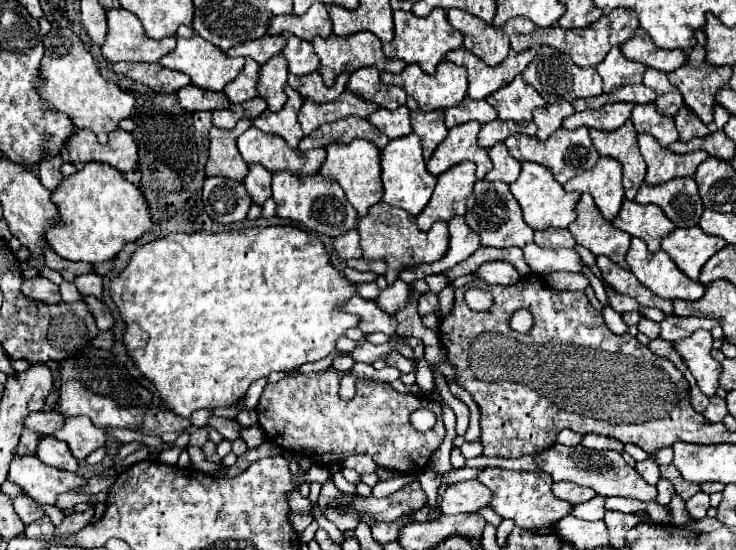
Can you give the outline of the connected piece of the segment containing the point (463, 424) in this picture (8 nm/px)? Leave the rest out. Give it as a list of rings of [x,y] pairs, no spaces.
[[[452,402],[452,410],[456,414],[456,434],[458,436],[464,436],[466,428],[468,428],[468,410],[466,410],[466,404],[462,402]]]

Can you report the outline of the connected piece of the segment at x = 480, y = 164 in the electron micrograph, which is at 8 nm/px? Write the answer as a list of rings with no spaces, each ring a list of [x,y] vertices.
[[[466,122],[462,126],[450,128],[442,146],[438,146],[434,156],[428,160],[428,172],[432,176],[440,176],[450,166],[456,166],[460,162],[470,160],[476,164],[478,180],[484,180],[492,168],[492,162],[486,154],[486,150],[480,148],[476,142],[478,132],[480,132],[478,122]]]

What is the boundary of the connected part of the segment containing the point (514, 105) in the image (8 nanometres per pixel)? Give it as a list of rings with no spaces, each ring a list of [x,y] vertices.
[[[516,76],[508,86],[486,96],[486,102],[490,102],[498,110],[500,120],[514,122],[532,122],[534,108],[546,106],[546,100],[532,86],[528,86],[522,76]]]

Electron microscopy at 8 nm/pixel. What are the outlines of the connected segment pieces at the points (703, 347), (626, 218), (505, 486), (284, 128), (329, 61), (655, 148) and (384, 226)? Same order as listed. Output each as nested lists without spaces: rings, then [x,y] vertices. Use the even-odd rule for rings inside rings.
[[[698,330],[698,332],[690,334],[688,338],[680,338],[674,342],[674,348],[678,350],[678,354],[686,362],[688,370],[696,378],[700,390],[708,398],[714,396],[714,392],[718,388],[718,374],[720,374],[720,366],[718,366],[718,362],[714,362],[712,354],[710,354],[712,342],[714,340],[708,330]]]
[[[624,200],[620,214],[612,224],[630,236],[642,238],[648,244],[648,250],[660,250],[660,242],[676,228],[658,206],[638,206],[632,200]]]
[[[484,468],[484,470],[480,470],[476,480],[480,484],[488,486],[488,490],[492,492],[490,506],[494,508],[494,512],[498,512],[502,518],[512,518],[516,522],[516,526],[526,528],[526,530],[550,528],[554,522],[568,516],[572,510],[572,504],[562,502],[560,498],[556,498],[552,494],[552,490],[550,490],[552,478],[550,478],[550,474],[546,474],[542,470],[510,472],[510,470],[502,470],[502,468]]]
[[[288,86],[288,102],[282,106],[282,110],[278,112],[270,112],[270,110],[264,110],[262,116],[258,116],[256,120],[252,120],[252,124],[262,130],[262,132],[268,132],[268,134],[276,134],[280,138],[286,140],[288,148],[296,150],[298,148],[298,142],[302,140],[302,130],[298,126],[298,110],[302,106],[302,98],[298,98],[296,90],[292,90]]]
[[[356,32],[352,36],[330,36],[330,38],[314,38],[312,40],[312,46],[320,58],[320,76],[324,78],[324,84],[326,86],[332,86],[336,76],[340,74],[352,74],[354,70],[358,68],[364,68],[364,66],[374,66],[378,68],[380,72],[392,72],[392,74],[398,74],[402,72],[402,68],[406,66],[406,62],[402,60],[392,60],[392,58],[386,58],[384,52],[382,52],[382,42],[372,34],[372,32]]]
[[[638,134],[638,146],[646,160],[646,184],[656,186],[672,178],[694,176],[696,168],[708,158],[706,150],[694,150],[690,154],[674,154],[668,148],[662,148],[654,136]]]
[[[378,202],[370,208],[368,216],[358,220],[358,234],[364,258],[368,260],[384,260],[388,264],[385,279],[392,285],[398,278],[399,272],[412,264],[430,264],[440,260],[448,250],[448,226],[446,222],[436,222],[428,232],[418,230],[416,218],[406,214],[400,208],[394,208],[386,202]]]

